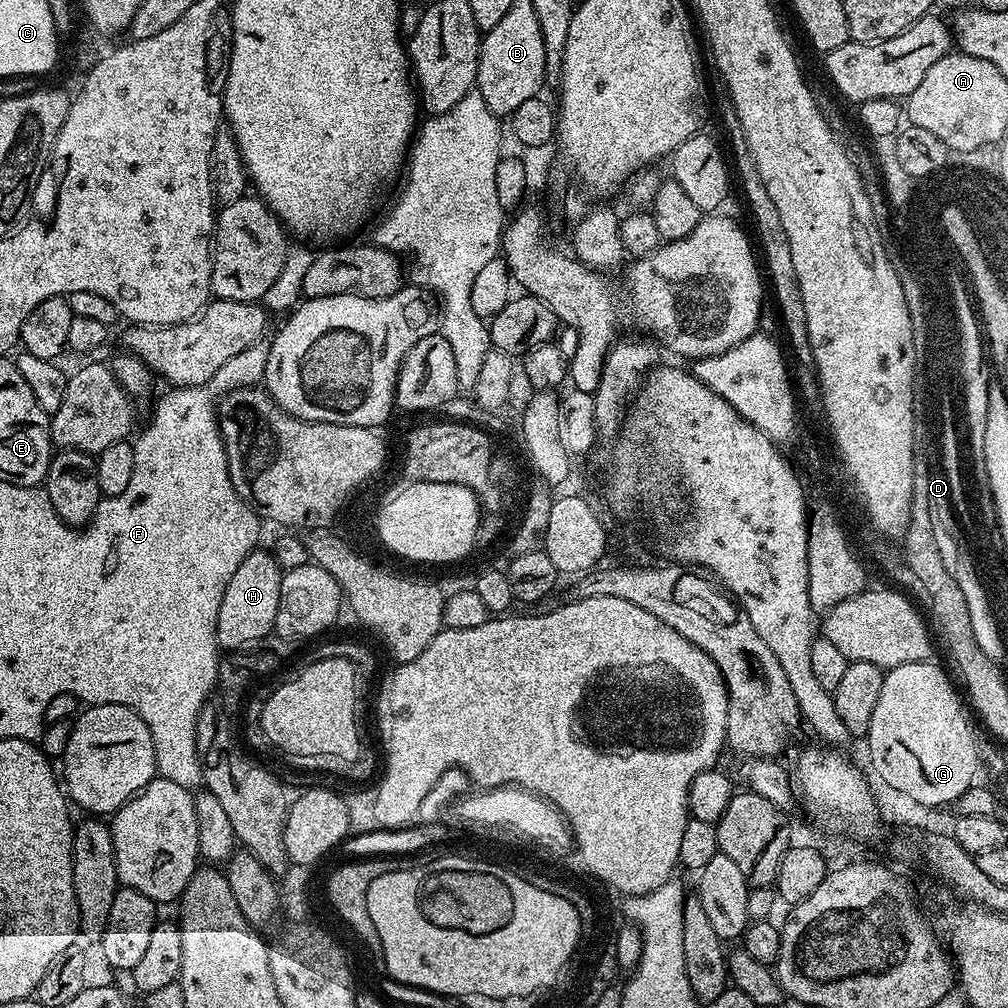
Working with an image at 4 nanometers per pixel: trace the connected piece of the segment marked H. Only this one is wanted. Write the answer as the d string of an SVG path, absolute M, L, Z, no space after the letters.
M257 550L249 554L242 561L242 566L238 566L238 570L234 570L234 578L230 578L230 586L226 586L226 594L222 594L222 606L218 606L218 622L216 623L216 642L221 649L227 650L227 648L240 648L236 650L244 650L247 644L256 644L263 636L272 636L276 619L278 618L278 598L282 594L282 569L279 562L276 560L275 555L271 551L263 552L263 550Z

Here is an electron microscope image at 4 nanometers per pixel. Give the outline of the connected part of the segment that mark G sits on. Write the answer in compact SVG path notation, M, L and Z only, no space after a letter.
M932 663L903 664L885 671L882 690L874 705L874 718L870 718L866 743L868 756L872 759L870 768L873 773L880 775L895 789L907 793L915 801L924 803L926 807L944 808L955 805L956 800L962 798L962 794L966 794L966 790L977 783L976 774L981 769L975 749L978 736L977 733L972 733L965 701L956 697L947 674Z

